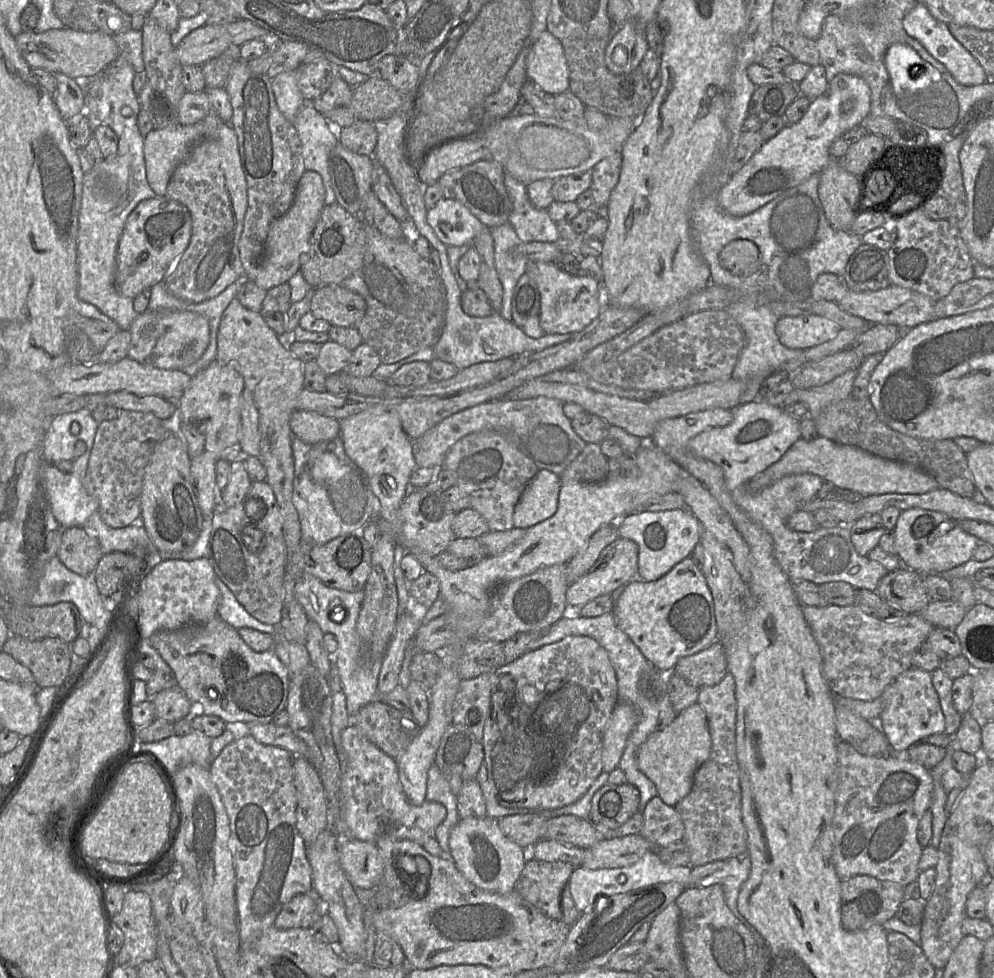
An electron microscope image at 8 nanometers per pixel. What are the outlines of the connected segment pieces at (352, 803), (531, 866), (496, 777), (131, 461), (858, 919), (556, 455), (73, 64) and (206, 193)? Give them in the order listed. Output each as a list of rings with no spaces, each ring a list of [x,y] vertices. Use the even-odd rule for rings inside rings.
[[[346,727],[341,735],[341,743],[348,755],[347,767],[340,776],[341,819],[350,837],[376,843],[381,835],[389,835],[414,841],[421,846],[429,837],[435,837],[435,829],[446,817],[445,806],[432,801],[424,801],[418,806],[411,804],[403,790],[396,760],[370,742],[357,727]]]
[[[528,858],[515,885],[527,902],[551,919],[562,920],[560,895],[574,866],[562,861]]]
[[[572,635],[557,642],[543,645],[525,652],[515,661],[507,663],[493,672],[494,683],[491,705],[483,729],[483,751],[489,782],[493,783],[498,802],[508,808],[556,809],[574,803],[589,789],[602,769],[602,738],[612,711],[618,702],[617,679],[614,667],[606,650],[593,638]]]
[[[120,410],[116,419],[100,423],[83,484],[98,500],[99,513],[108,526],[122,528],[140,520],[145,468],[156,444],[168,435],[169,422],[150,412]]]
[[[855,875],[841,880],[841,923],[848,931],[866,929],[873,924],[882,925],[896,916],[900,903],[904,899],[904,889],[898,883],[882,881],[869,875]]]
[[[545,396],[524,400],[499,398],[461,410],[413,440],[416,466],[441,468],[447,451],[458,440],[482,430],[505,435],[539,470],[546,469],[557,475],[563,473],[587,444],[572,428],[571,420],[563,413],[561,401]]]
[[[63,28],[50,29],[42,33],[22,31],[14,38],[19,52],[31,68],[63,73],[77,80],[92,79],[111,65],[119,55],[119,49],[113,37],[103,32]]]
[[[222,123],[212,136],[202,139],[192,148],[188,157],[175,168],[164,196],[184,205],[192,220],[189,244],[176,263],[170,265],[163,279],[167,290],[179,299],[201,303],[216,297],[232,283],[243,281],[245,277],[238,242],[247,210],[247,183],[241,166],[237,136],[230,124]]]

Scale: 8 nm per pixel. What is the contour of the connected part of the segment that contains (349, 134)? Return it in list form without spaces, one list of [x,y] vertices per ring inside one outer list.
[[[357,120],[352,125],[336,129],[338,141],[347,150],[357,154],[373,156],[378,134],[374,122]]]

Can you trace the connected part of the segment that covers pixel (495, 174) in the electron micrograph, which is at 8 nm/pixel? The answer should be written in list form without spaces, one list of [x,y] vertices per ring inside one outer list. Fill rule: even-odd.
[[[485,159],[472,165],[447,171],[437,181],[443,198],[456,199],[464,204],[488,228],[508,223],[513,204],[504,183],[505,170],[496,160]]]

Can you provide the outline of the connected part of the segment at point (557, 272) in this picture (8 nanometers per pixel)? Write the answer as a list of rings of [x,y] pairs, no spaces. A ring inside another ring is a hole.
[[[528,262],[527,273],[540,293],[540,327],[546,335],[578,333],[601,312],[604,303],[602,284],[591,276],[576,276],[560,270],[554,262]]]

